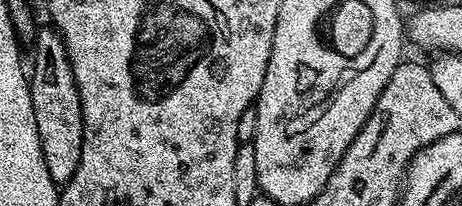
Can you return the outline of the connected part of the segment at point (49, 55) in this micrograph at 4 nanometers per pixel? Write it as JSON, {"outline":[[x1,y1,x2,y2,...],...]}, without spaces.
{"outline":[[51,26,41,27,34,41,36,49,30,60,30,98,34,102,34,122,38,122,38,138,42,142,42,154,46,158,46,170,58,186,63,186,74,178,78,162,82,158,82,106,78,98,78,86,74,82,74,70,66,54,64,39]]}

